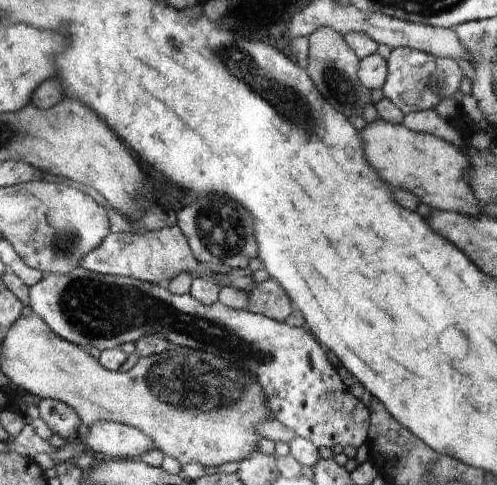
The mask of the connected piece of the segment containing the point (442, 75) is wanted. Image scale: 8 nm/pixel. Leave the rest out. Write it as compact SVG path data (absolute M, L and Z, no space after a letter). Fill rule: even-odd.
M399 47L392 49L386 62L388 78L381 88L383 95L404 114L436 108L442 100L453 98L462 82L458 61L453 58L440 58L419 50Z

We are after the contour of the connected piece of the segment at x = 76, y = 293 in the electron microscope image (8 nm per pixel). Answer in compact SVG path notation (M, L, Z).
M82 267L66 276L43 275L38 284L28 287L28 298L32 314L45 320L52 332L80 347L94 346L103 351L120 347L125 342L135 343L148 334L156 334L168 340L172 346L180 345L220 356L226 363L258 377L270 408L270 418L278 419L288 430L309 440L317 449L324 446L332 449L340 444L343 448L352 446L357 449L368 438L370 412L349 391L348 383L340 378L328 356L325 356L326 349L305 326L289 326L258 313L224 306L220 301L211 305L202 304L188 293L171 293L163 284L150 284L120 275L98 274Z

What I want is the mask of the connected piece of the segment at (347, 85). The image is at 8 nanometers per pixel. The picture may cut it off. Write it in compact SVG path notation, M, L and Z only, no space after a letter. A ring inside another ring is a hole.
M328 27L317 28L309 36L307 73L318 92L328 100L336 112L348 119L363 116L364 106L372 103L372 92L358 78L360 60L346 44L343 35Z

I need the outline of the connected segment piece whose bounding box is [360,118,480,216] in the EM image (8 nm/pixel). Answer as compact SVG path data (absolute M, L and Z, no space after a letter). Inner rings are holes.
M382 118L367 123L360 136L364 140L364 156L368 164L376 168L376 174L388 186L404 188L414 196L420 196L420 200L432 209L466 216L480 214L480 200L476 200L468 180L464 180L470 172L470 164L459 147L433 134L418 133L403 124L393 125Z

